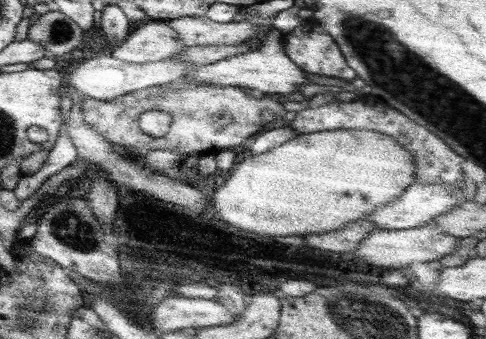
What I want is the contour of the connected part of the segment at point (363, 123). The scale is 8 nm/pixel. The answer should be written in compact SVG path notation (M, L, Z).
M360 101L351 102L328 102L316 108L308 107L300 110L295 119L291 122L292 130L299 131L299 134L312 134L323 130L369 130L382 133L395 138L415 160L416 172L415 182L422 184L440 183L461 188L463 186L464 173L460 164L465 160L451 146L431 130L424 128L421 124L414 122L405 114L398 112L390 106L376 108L376 106L366 106Z

